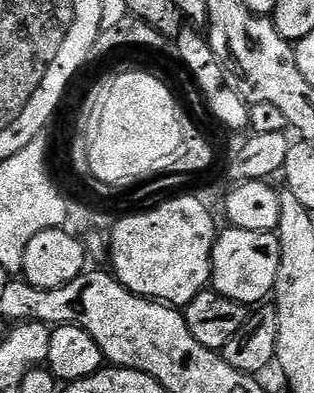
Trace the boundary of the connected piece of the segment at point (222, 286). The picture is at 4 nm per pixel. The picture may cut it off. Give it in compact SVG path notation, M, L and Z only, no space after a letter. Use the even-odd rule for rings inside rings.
M226 228L214 239L210 276L215 294L236 300L247 308L265 303L273 295L276 272L280 272L280 240L274 232L248 232Z

